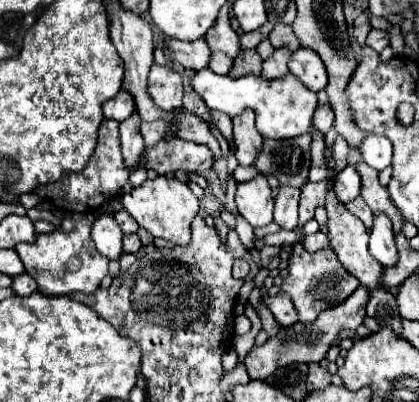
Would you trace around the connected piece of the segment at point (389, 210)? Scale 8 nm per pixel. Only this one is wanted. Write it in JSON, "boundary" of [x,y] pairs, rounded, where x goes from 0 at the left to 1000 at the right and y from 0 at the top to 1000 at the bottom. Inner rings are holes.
{"boundary":[[[857,403],[852,408],[852,428],[857,428],[862,448],[866,448],[866,458],[862,458],[862,488],[866,488],[866,498],[881,507],[881,517],[890,527],[924,532],[933,542],[933,552],[938,552],[938,572],[957,577],[957,562],[962,562],[957,527],[938,512],[938,502],[928,493],[928,478],[905,458],[900,423],[890,423],[871,403]]]}

